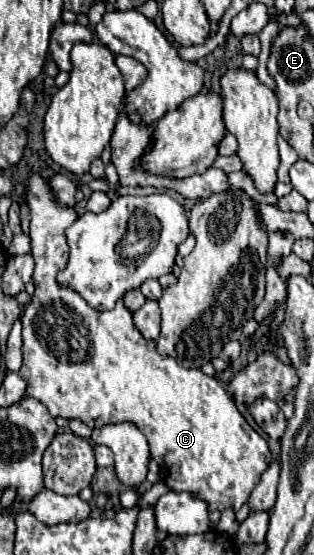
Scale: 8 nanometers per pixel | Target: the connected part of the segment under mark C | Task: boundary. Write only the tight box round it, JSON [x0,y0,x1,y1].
[19,173,273,511]

